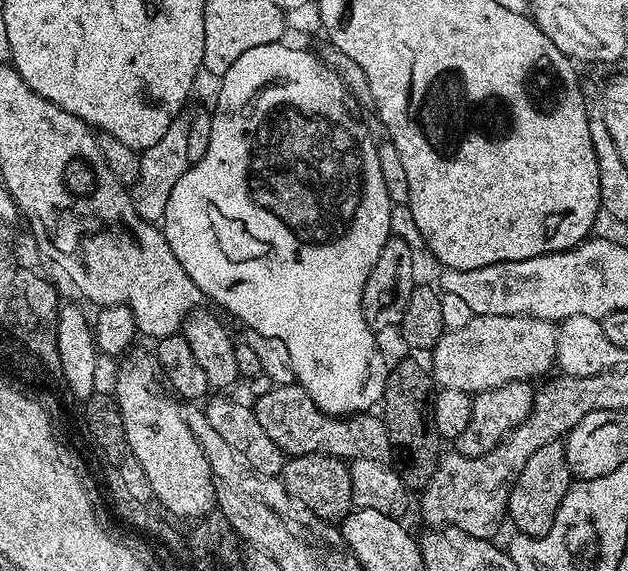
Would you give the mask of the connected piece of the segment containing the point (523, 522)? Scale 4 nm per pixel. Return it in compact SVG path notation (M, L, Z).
M562 439L545 442L545 446L541 446L541 450L536 450L530 456L529 462L525 462L525 470L521 470L507 499L506 519L515 523L516 533L525 536L549 534L553 526L553 518L557 518L557 510L573 483L563 445Z

